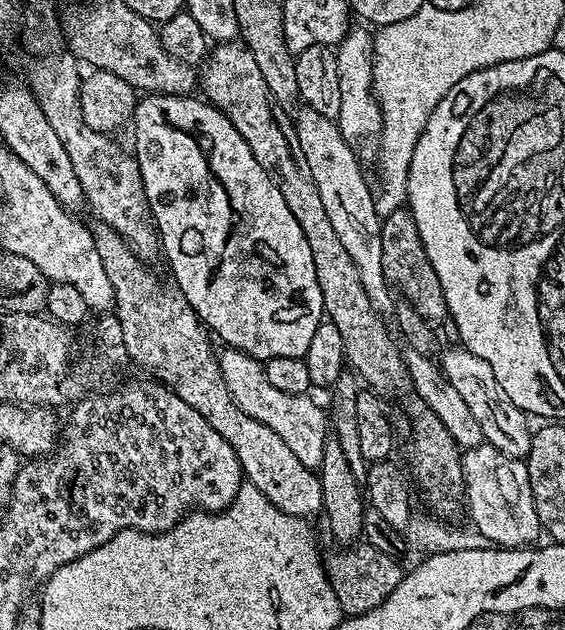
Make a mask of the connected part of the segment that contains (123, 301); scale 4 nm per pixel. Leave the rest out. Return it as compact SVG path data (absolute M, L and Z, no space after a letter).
M99 221L93 224L90 230L94 237L94 245L98 249L98 257L102 257L102 265L106 268L106 277L110 277L110 285L114 289L114 314L122 329L122 341L125 343L124 351L127 358L133 361L137 368L145 367L152 374L149 376L155 377L166 385L169 391L182 397L182 401L186 401L190 409L198 409L198 413L202 413L202 417L210 421L210 429L222 433L222 437L230 441L240 462L243 478L254 484L274 506L282 509L282 513L297 515L303 520L307 520L308 515L319 516L324 509L319 474L313 468L302 465L302 461L298 461L298 457L294 457L294 453L287 447L286 441L282 441L282 437L278 437L273 429L240 411L223 380L217 352L212 351L213 340L210 338L210 332L200 322L200 318L194 313L179 287L171 282L163 283L154 272L147 271L144 268L147 266L127 247L126 241L115 229Z

